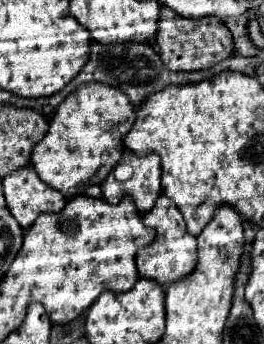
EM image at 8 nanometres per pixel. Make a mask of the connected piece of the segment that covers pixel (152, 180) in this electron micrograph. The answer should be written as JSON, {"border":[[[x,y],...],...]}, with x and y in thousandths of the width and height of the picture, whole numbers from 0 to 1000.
{"border":[[[473,436],[466,459],[405,512],[405,523],[383,535],[383,552],[390,552],[398,581],[420,593],[451,593],[466,570],[489,570],[504,576],[534,622],[564,616],[587,599],[587,581],[610,570],[610,552],[617,552],[610,547],[610,459],[595,448],[519,453],[496,436]]]}

